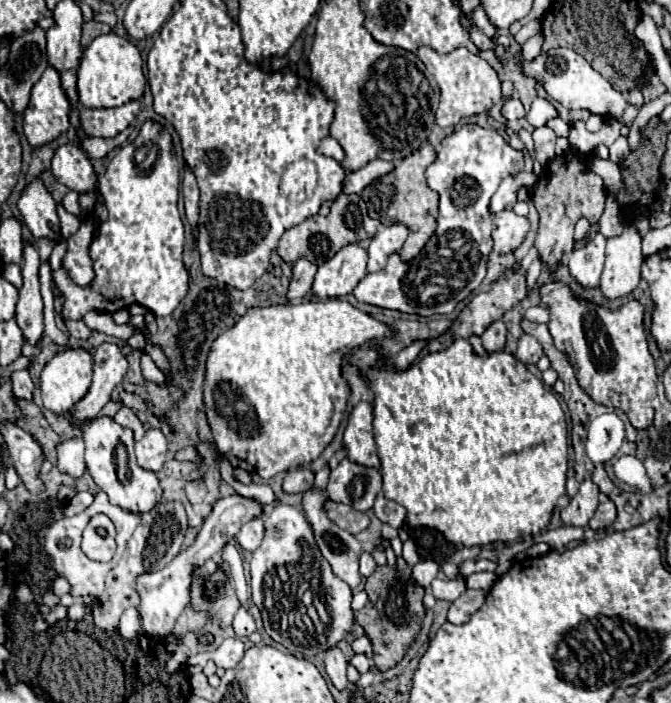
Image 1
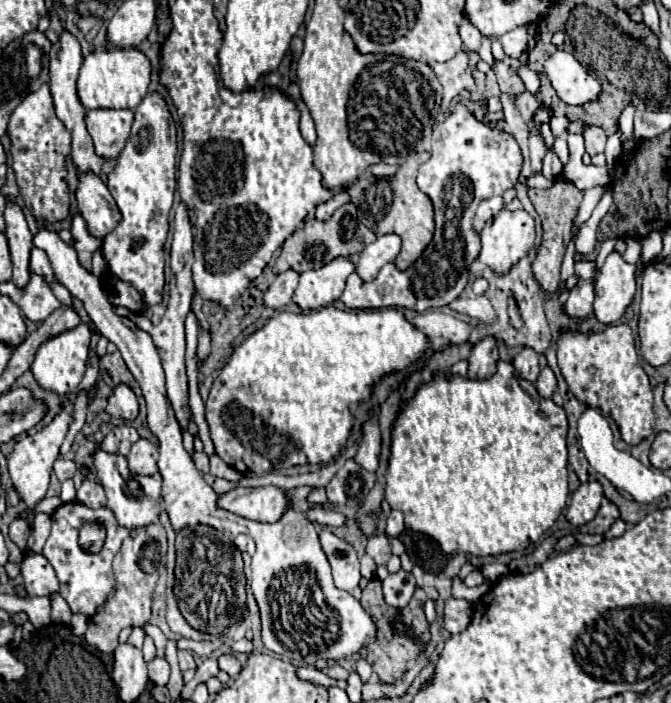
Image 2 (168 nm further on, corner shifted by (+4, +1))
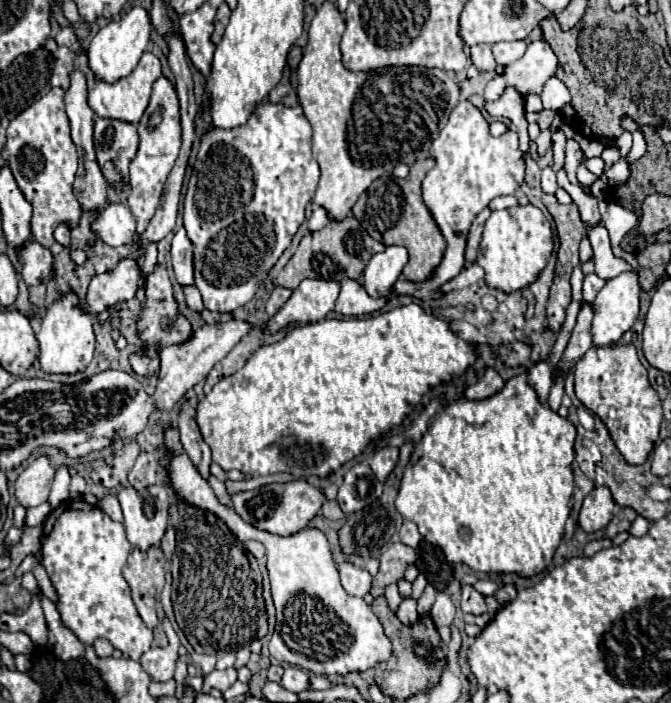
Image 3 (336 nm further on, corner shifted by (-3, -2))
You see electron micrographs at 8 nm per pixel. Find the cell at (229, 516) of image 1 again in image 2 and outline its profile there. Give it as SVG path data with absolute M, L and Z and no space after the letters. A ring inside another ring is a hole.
M237 486L231 492L219 496L221 508L255 522L277 522L285 514L289 504L291 500L287 496L287 490L277 486L263 488Z

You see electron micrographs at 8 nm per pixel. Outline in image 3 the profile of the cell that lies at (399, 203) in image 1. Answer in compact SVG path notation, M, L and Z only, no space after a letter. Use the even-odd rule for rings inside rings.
M424 159L424 161L416 161L410 167L410 173L406 179L396 179L396 177L376 179L352 207L354 217L370 233L370 237L382 241L384 245L404 245L408 249L410 263L406 263L402 271L402 275L408 281L426 281L430 273L434 271L434 267L440 263L446 249L444 235L440 233L420 193L420 183L426 171L432 169L432 165L434 165L434 159Z

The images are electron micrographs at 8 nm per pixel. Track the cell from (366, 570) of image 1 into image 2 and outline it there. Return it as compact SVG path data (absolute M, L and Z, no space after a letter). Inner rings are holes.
M363 556L361 558L361 574L363 574L363 578L367 578L367 580L373 580L375 578L375 570L377 570L377 564L371 560L371 556Z

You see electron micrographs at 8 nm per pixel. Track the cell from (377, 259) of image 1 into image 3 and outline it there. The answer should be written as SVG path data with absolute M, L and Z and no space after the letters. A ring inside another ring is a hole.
M392 245L392 247L386 247L384 251L376 253L364 269L366 291L372 297L388 295L406 263L408 263L408 251L402 245Z

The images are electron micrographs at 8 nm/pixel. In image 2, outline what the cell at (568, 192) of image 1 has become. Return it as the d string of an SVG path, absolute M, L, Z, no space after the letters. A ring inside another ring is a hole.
M557 178L553 188L549 188L549 190L531 188L529 198L531 198L541 222L543 222L543 242L541 242L541 248L539 248L537 258L533 262L533 274L535 274L541 290L547 292L547 294L553 294L559 288L559 268L561 268L561 260L563 260L563 254L565 254L565 246L571 240L573 218L575 218L575 214L579 210L579 204L583 200L583 192L577 190L571 182L565 182L565 180Z

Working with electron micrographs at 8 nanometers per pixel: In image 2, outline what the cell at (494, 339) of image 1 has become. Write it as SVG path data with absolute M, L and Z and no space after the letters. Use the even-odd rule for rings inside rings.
M485 338L485 340L477 342L471 350L471 356L469 356L467 378L471 378L471 380L491 378L497 370L497 362L499 362L497 342L491 340L491 338Z

